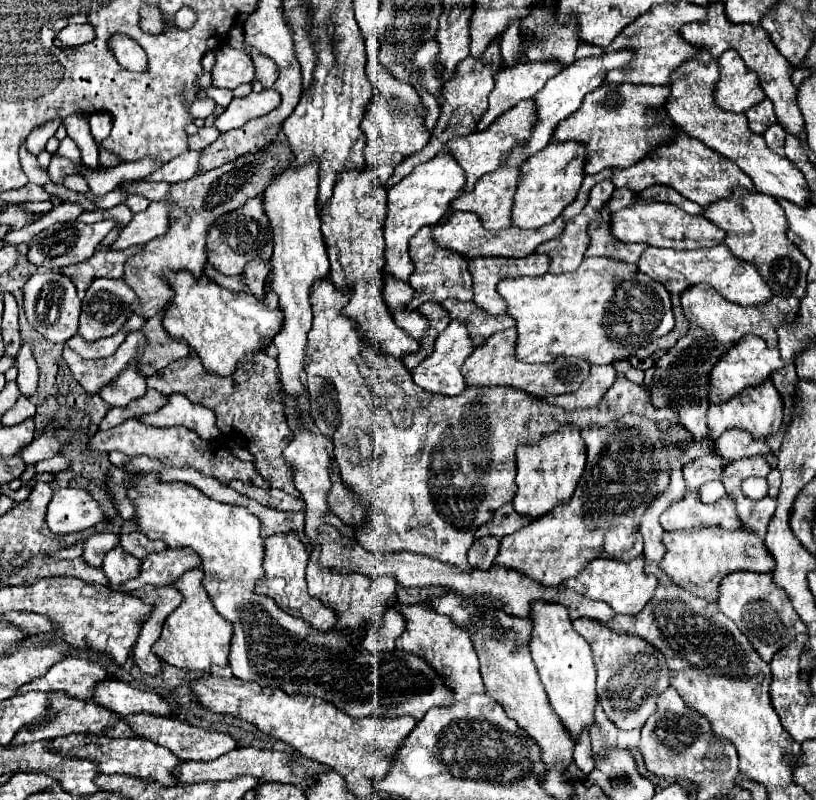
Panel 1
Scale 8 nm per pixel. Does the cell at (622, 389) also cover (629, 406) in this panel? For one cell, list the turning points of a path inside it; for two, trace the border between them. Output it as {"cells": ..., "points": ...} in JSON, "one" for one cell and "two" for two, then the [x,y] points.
{"cells":"one","points":[[626,397]]}

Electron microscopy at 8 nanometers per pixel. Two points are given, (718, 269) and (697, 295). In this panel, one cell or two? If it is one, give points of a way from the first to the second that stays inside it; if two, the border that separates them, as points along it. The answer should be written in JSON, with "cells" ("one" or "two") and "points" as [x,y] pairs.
{"cells":"two","points":[[682,308],[680,303],[681,292],[692,285],[706,284],[715,287],[715,290],[723,295]]}

